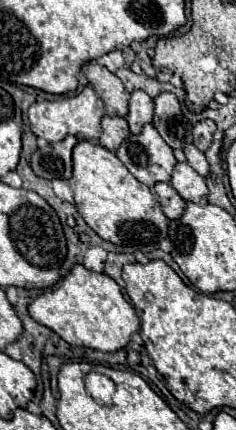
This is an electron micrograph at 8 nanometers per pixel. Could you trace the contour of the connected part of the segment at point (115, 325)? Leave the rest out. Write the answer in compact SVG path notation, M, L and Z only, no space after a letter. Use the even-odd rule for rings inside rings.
M76 264L60 286L42 292L30 306L30 316L54 330L70 346L94 348L100 352L116 352L130 342L130 336L138 332L140 318L132 304L122 296L120 286L106 274L92 272L82 264Z

